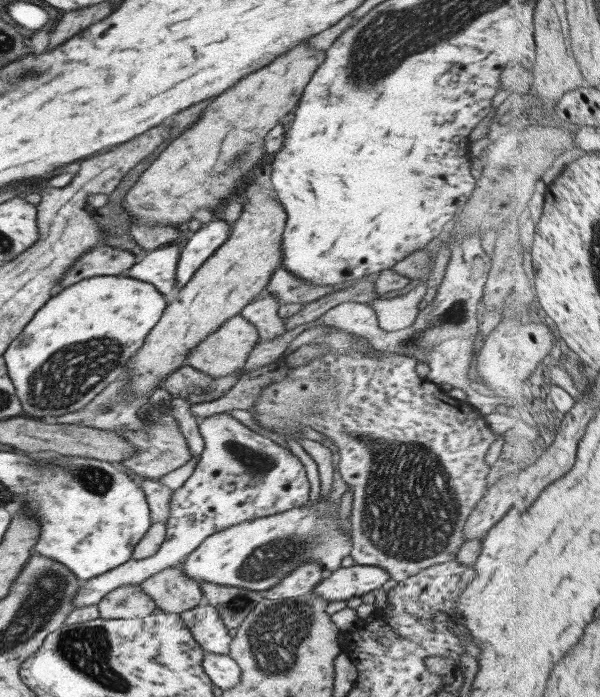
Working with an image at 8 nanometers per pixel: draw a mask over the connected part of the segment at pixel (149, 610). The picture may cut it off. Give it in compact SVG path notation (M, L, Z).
M122 585L108 593L97 604L100 618L132 619L157 612L156 602L144 593L140 585Z

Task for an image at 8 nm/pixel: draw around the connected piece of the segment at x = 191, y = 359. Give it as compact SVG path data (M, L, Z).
M238 314L224 322L220 328L216 329L216 332L208 335L208 337L204 338L204 341L200 341L200 344L192 347L188 351L186 365L192 366L192 368L200 370L200 372L210 377L242 375L248 353L254 349L254 346L260 340L257 328Z

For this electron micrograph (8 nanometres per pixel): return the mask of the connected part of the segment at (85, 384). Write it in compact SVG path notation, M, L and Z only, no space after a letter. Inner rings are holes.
M120 276L88 278L50 297L3 354L23 415L43 420L80 411L87 406L110 382L126 372L128 358L138 352L148 333L161 320L165 308L163 294L152 284Z

